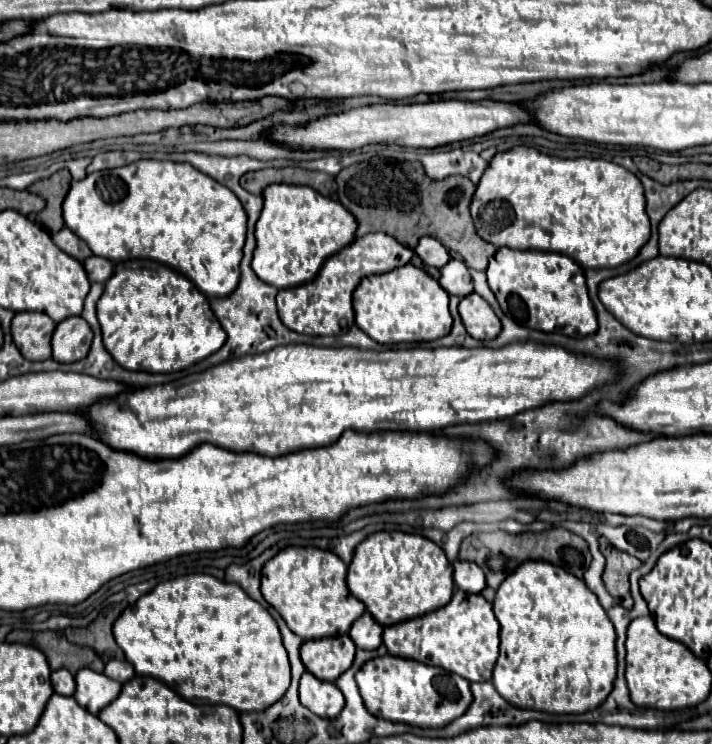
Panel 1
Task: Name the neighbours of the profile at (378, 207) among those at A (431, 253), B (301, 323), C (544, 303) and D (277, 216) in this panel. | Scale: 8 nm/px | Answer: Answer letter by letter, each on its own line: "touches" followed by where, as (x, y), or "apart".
A: touches (435, 238)
B: touches (387, 234)
C: touches (489, 259)
D: touches (351, 214)

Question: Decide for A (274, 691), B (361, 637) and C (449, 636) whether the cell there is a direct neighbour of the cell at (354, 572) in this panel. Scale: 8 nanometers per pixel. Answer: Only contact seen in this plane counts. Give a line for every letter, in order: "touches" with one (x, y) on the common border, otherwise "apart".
A: apart
B: touches (375, 618)
C: touches (422, 614)

